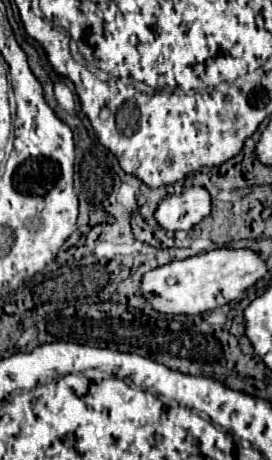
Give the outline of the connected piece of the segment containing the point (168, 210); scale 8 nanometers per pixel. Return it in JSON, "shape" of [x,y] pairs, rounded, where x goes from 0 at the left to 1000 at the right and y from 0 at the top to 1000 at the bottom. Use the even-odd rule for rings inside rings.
{"shape":[[[699,404],[669,422],[632,422],[588,435],[574,483],[603,500],[699,500],[772,465],[772,422],[750,409]]]}

